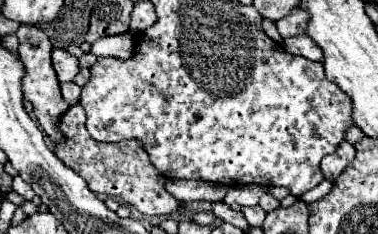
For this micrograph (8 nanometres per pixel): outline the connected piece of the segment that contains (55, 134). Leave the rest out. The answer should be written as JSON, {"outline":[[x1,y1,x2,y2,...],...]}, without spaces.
{"outline":[[20,25,18,31,18,41,20,41,20,47,18,47,18,53,22,55,22,63,26,67,26,77,22,81,24,85,24,97,34,105,34,115,42,127,42,131,54,141,54,143,62,143,64,141,64,135,62,131,58,129,60,125,60,119,62,115,66,113,66,109,70,109,70,105,62,99,60,95,60,83,56,81,56,73,52,69,52,63,50,63,50,53,52,53,52,43,50,39,46,37,44,31,40,31,38,27,34,25]]}

